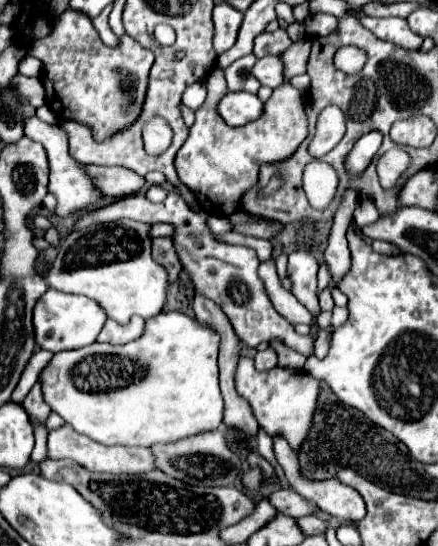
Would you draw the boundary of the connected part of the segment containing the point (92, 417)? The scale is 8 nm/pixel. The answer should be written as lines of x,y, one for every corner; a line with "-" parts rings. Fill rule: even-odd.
161,312
145,320
145,330
137,340
123,346
95,342
77,350
59,352
59,380
55,386
43,386
43,398
69,426
107,446
151,446
155,442
173,442
175,438
199,434
201,430
215,430
223,422
217,348
219,336
211,328
199,326
181,312

